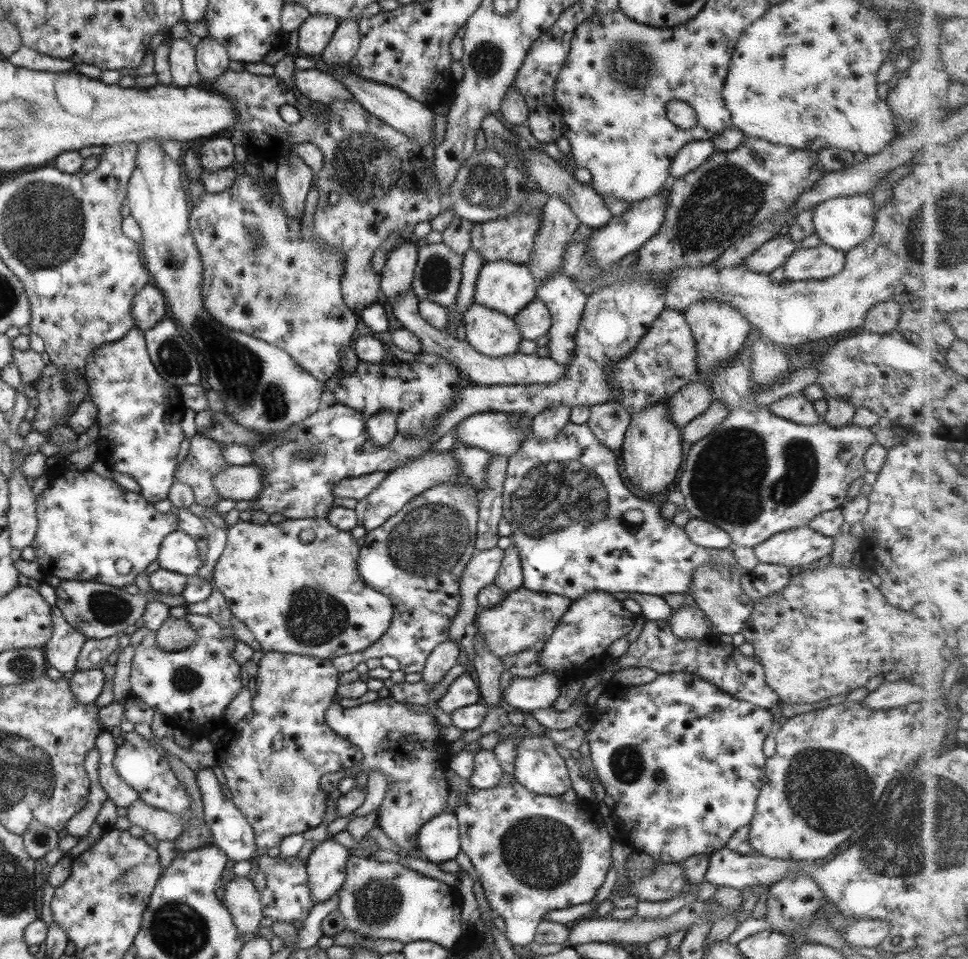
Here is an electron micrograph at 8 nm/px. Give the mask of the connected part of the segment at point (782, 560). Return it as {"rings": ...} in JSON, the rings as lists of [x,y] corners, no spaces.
{"rings":[[[808,526],[773,534],[752,548],[761,564],[805,566],[832,552],[834,537],[826,537]]]}

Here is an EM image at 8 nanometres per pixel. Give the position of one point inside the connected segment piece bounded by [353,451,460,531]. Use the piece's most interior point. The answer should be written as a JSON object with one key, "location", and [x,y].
{"location":[399,486]}

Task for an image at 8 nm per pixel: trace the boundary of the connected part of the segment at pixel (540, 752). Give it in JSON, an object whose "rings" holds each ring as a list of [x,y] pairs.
{"rings":[[[530,734],[521,738],[515,748],[513,760],[513,778],[531,794],[559,797],[566,790],[570,790],[571,781],[567,775],[565,762],[555,751],[555,745],[548,737]]]}

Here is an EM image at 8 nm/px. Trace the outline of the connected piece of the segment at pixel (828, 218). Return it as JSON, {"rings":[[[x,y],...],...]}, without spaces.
{"rings":[[[854,195],[851,197],[838,197],[825,200],[815,206],[811,213],[811,224],[819,241],[835,250],[846,253],[863,241],[871,237],[873,231],[873,202],[867,195]]]}

